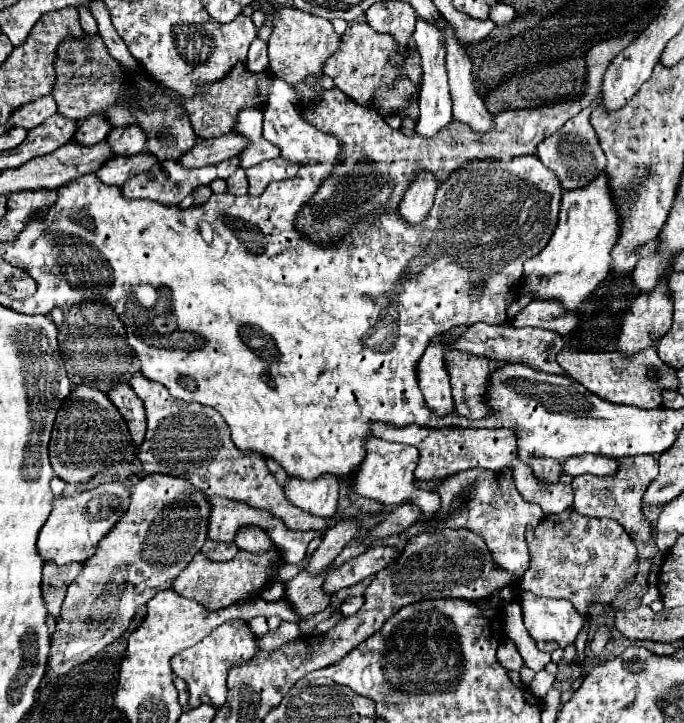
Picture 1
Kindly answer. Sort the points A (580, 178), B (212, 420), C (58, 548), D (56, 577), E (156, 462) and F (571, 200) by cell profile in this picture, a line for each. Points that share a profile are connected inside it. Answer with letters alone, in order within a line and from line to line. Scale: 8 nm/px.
A
B E
C
D
F

